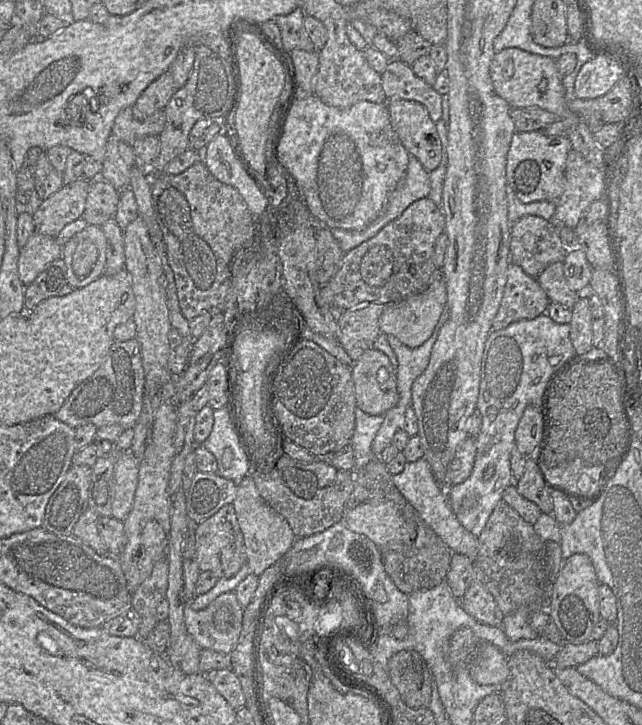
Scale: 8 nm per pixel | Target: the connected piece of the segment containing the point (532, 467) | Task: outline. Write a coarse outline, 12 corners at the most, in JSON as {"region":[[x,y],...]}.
{"region":[[528,457],[518,493],[542,513],[553,502],[533,457]]}

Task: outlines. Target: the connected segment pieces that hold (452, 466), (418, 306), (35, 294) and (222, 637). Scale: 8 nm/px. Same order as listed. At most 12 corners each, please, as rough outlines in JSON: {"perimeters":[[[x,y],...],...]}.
{"perimeters":[[[475,439],[457,447],[446,467],[444,487],[470,476],[476,455]],[[442,269],[426,291],[385,305],[380,332],[410,348],[432,335],[446,303]],[[64,260],[48,263],[24,288],[24,311],[57,296]],[[235,591],[202,610],[184,607],[202,649],[230,654],[242,628]]]}

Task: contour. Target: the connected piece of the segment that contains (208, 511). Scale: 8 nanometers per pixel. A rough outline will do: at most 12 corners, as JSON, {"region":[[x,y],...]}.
{"region":[[197,471],[185,491],[188,517],[198,525],[232,503],[237,485]]}

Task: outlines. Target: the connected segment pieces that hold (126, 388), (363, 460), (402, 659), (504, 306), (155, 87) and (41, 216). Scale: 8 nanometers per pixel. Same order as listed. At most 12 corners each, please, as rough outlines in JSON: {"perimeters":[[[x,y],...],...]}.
{"perimeters":[[[138,340],[114,341],[54,416],[74,429],[133,428],[142,409]],[[356,406],[352,472],[376,456],[372,442],[384,415],[369,415]],[[415,650],[387,671],[407,706],[429,706],[431,673]],[[510,262],[491,331],[546,313],[536,278]],[[166,71],[141,93],[132,106],[144,121],[164,110],[175,92]],[[79,178],[43,200],[35,232],[55,238],[82,218],[90,180]]]}

